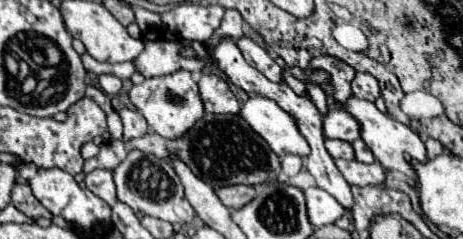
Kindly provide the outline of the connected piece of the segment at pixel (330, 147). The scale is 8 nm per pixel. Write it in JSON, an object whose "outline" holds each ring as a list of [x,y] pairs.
{"outline":[[[325,140],[325,148],[333,158],[345,158],[345,160],[353,160],[353,148],[349,142],[341,142],[341,140]]]}

